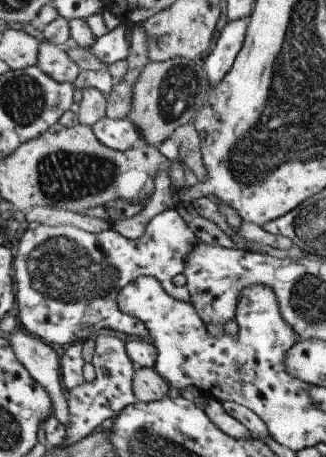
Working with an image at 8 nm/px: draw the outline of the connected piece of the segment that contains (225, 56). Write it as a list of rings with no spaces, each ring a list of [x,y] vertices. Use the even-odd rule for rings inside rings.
[[[246,19],[229,21],[219,33],[215,47],[206,54],[203,69],[212,88],[219,85],[219,81],[229,72],[243,46],[247,27]]]

